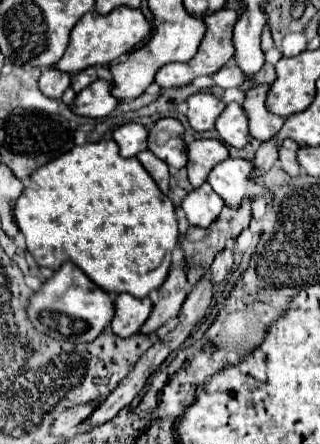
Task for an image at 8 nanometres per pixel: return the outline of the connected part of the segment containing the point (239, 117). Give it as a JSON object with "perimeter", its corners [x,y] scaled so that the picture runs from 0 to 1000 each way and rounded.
{"perimeter":[[[716,232],[678,273],[678,295],[703,327],[759,336],[772,327],[772,255],[747,232]]]}

